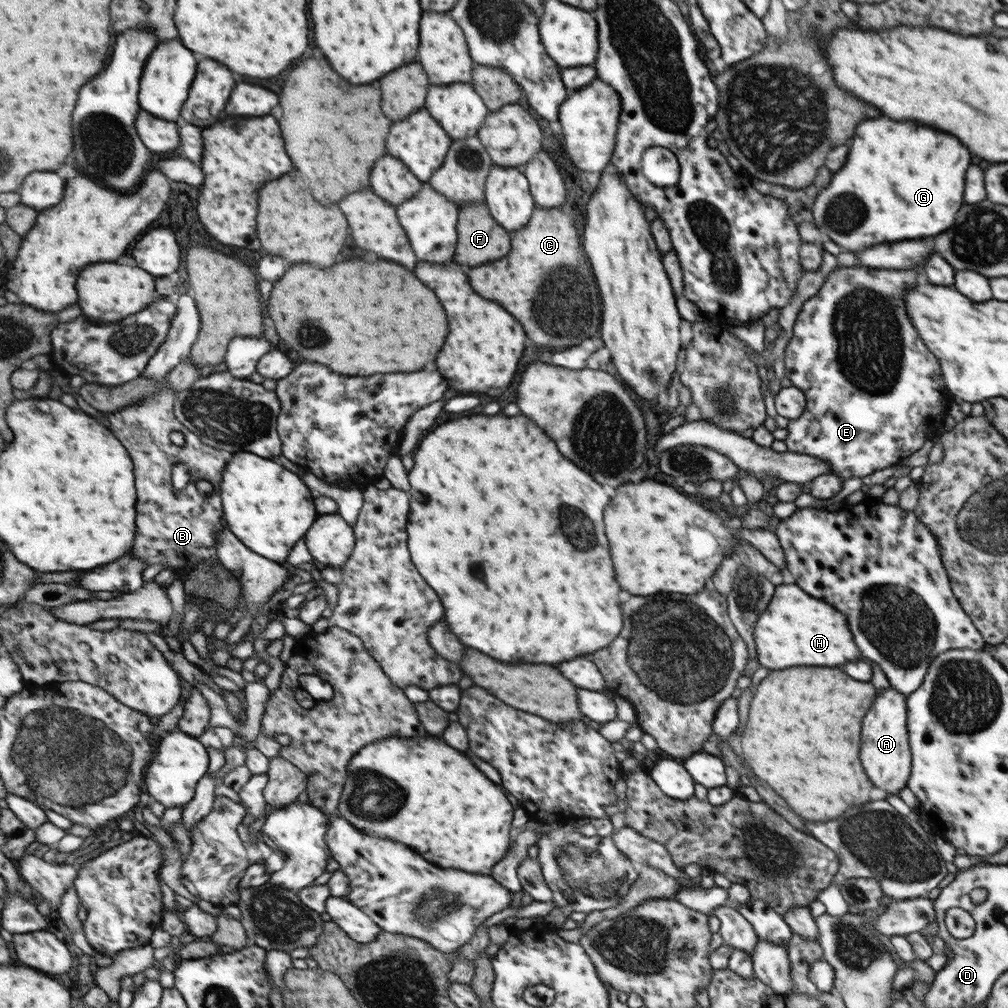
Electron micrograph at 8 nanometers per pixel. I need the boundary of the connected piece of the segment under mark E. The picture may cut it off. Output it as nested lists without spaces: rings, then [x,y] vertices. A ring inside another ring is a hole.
[[[855,266],[852,268],[838,268],[829,272],[826,280],[823,280],[817,294],[808,298],[800,308],[800,311],[795,317],[795,322],[791,326],[792,338],[787,342],[784,348],[784,376],[789,379],[789,382],[801,390],[805,395],[806,405],[799,418],[789,420],[786,426],[787,437],[784,443],[786,450],[797,454],[807,454],[826,462],[830,468],[830,474],[837,475],[837,477],[847,480],[849,478],[862,478],[887,468],[888,466],[897,467],[901,465],[901,460],[913,454],[915,450],[921,448],[921,444],[929,435],[941,425],[944,415],[947,414],[949,402],[947,402],[948,390],[944,378],[942,377],[941,366],[937,362],[937,358],[927,350],[926,344],[917,336],[915,328],[911,326],[911,320],[905,312],[905,302],[903,302],[903,294],[907,288],[915,286],[917,282],[917,272],[915,270],[873,270],[871,268],[863,268]]]

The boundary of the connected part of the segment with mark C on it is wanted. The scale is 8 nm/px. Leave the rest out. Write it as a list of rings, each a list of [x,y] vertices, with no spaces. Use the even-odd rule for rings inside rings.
[[[537,207],[533,222],[529,222],[525,230],[513,230],[510,233],[512,249],[505,258],[469,270],[469,278],[473,278],[473,288],[477,294],[501,304],[517,322],[521,322],[521,326],[525,326],[525,330],[529,330],[529,340],[539,346],[577,346],[581,340],[597,334],[602,298],[599,298],[591,266],[583,254],[573,218],[563,214],[559,207]]]

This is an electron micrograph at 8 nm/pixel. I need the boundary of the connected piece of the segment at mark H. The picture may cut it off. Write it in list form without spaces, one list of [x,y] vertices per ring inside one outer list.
[[[795,583],[774,586],[773,598],[767,610],[757,618],[753,638],[757,648],[757,660],[769,670],[781,670],[789,666],[841,666],[845,662],[861,660],[861,654],[851,638],[845,616],[813,598]]]

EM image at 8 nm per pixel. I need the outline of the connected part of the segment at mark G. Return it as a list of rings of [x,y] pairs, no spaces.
[[[865,120],[857,126],[857,138],[851,142],[849,166],[833,172],[829,184],[817,194],[811,205],[811,220],[831,241],[850,252],[883,242],[941,234],[953,224],[955,212],[963,204],[963,174],[969,164],[969,150],[951,134],[909,120]]]

